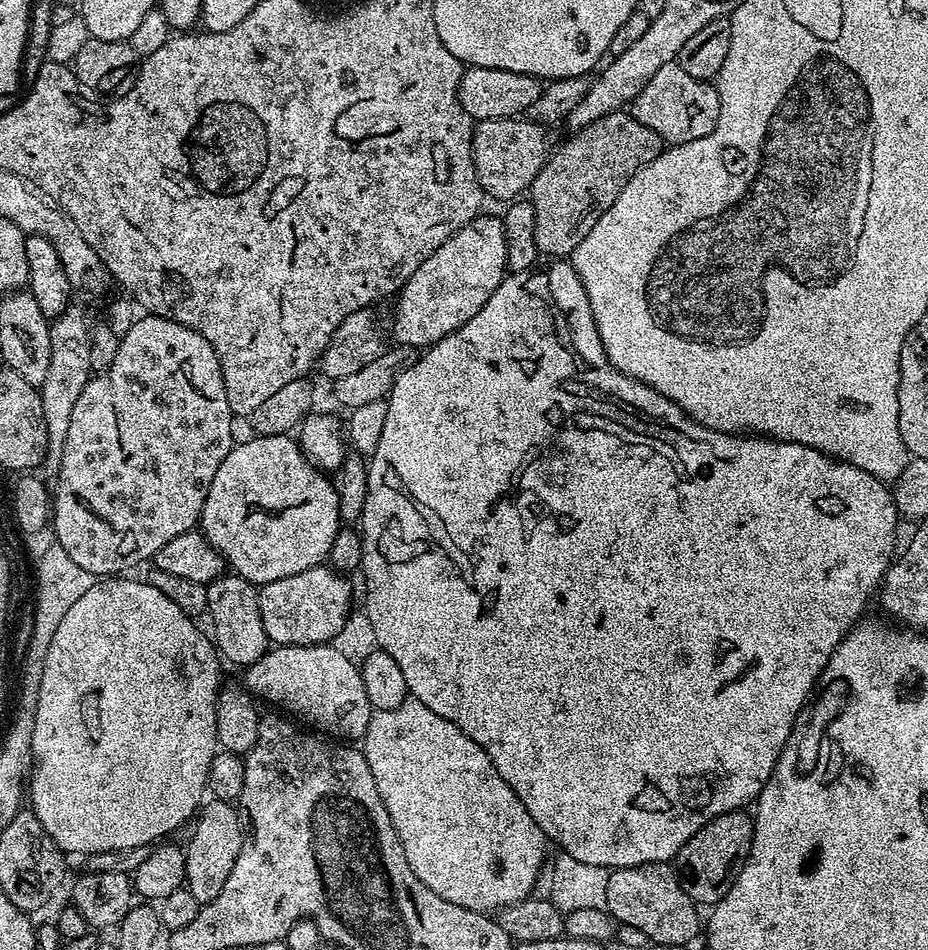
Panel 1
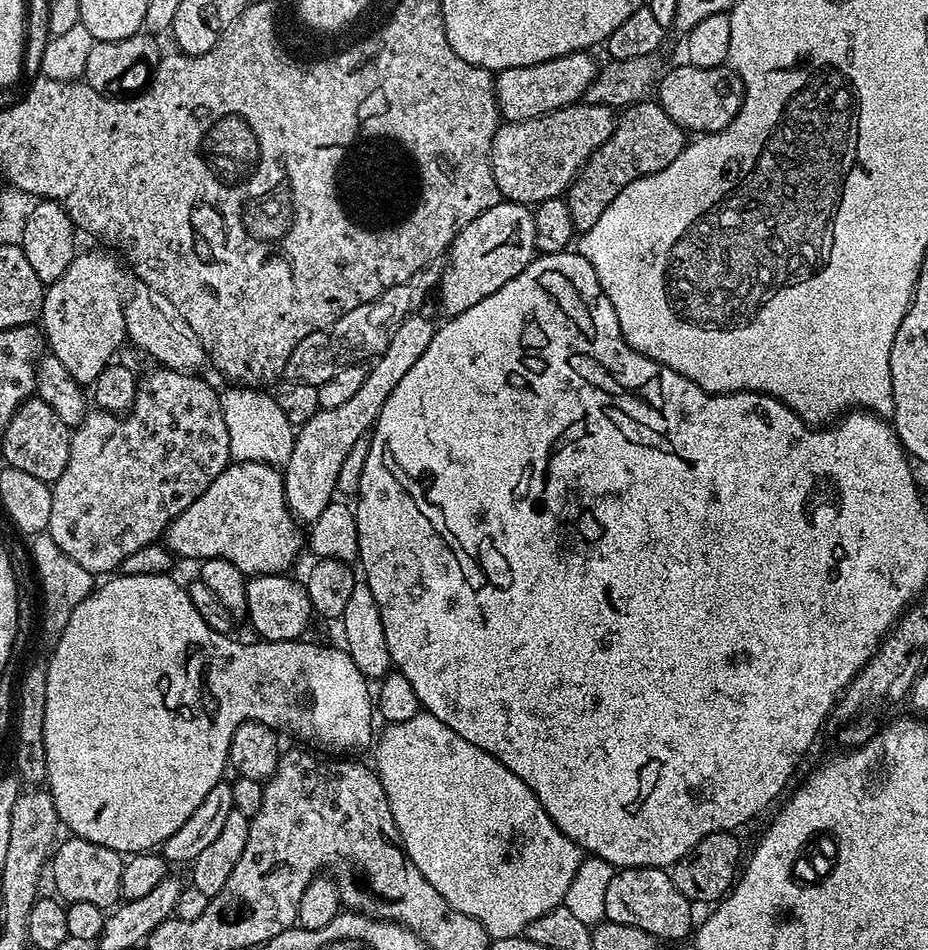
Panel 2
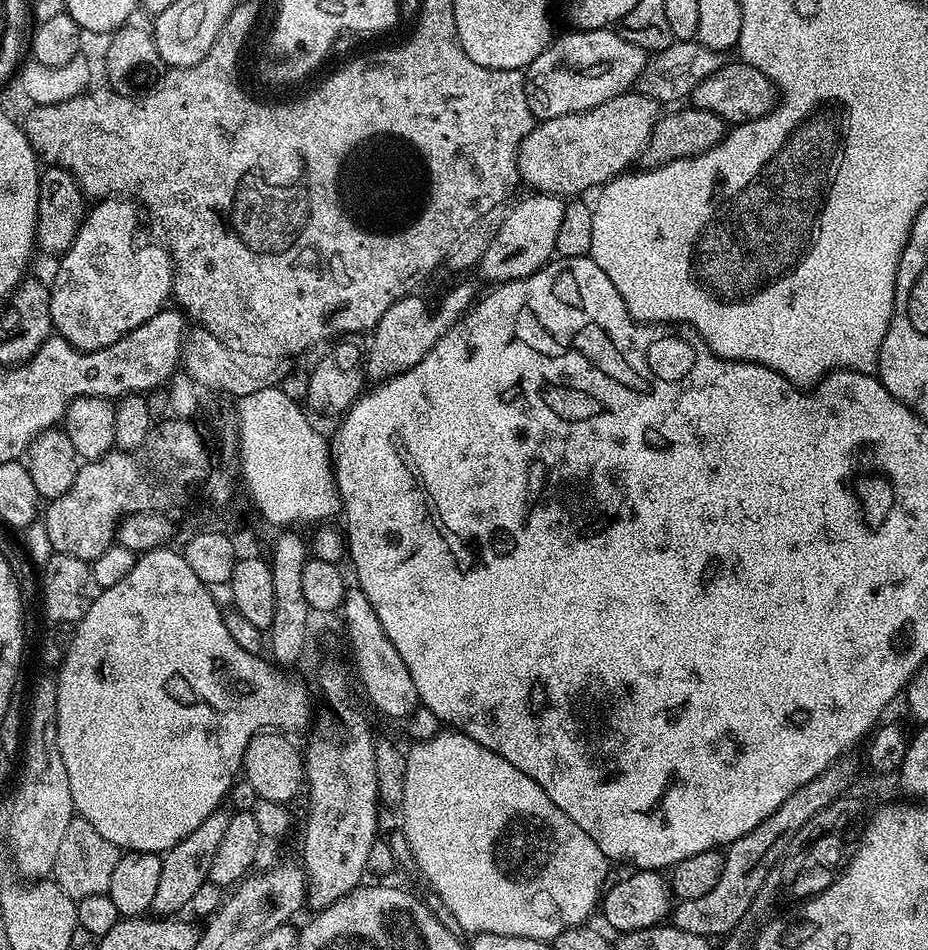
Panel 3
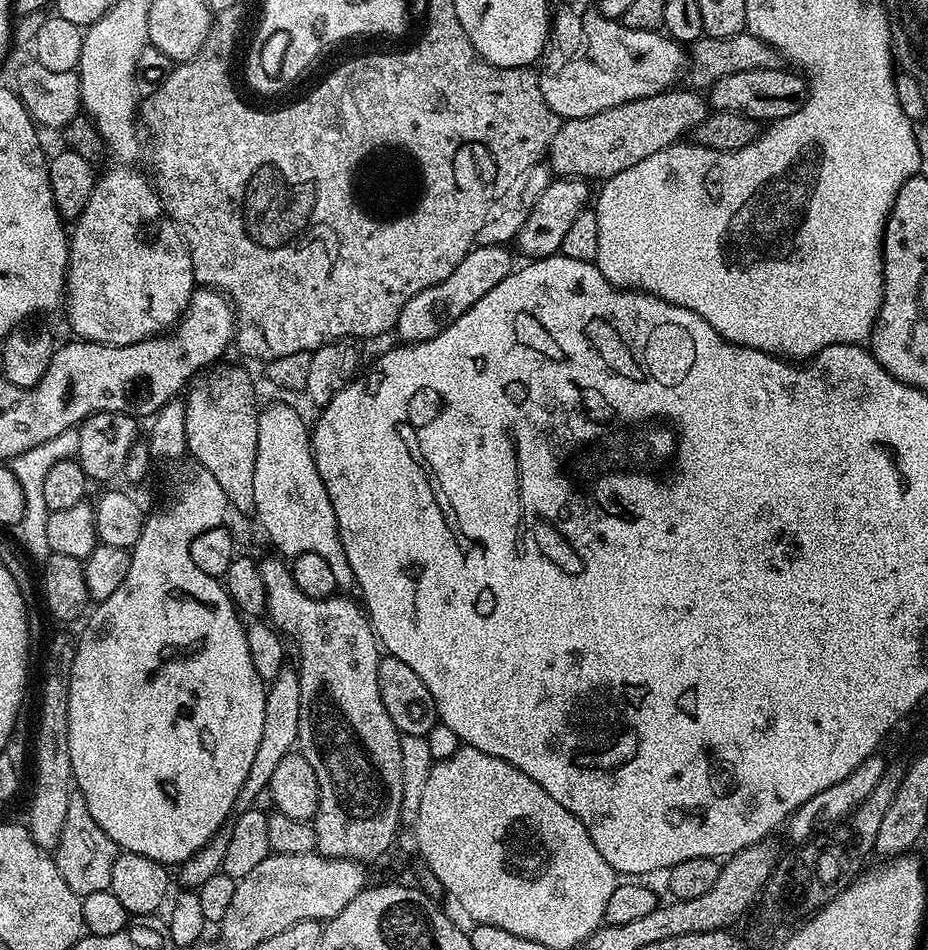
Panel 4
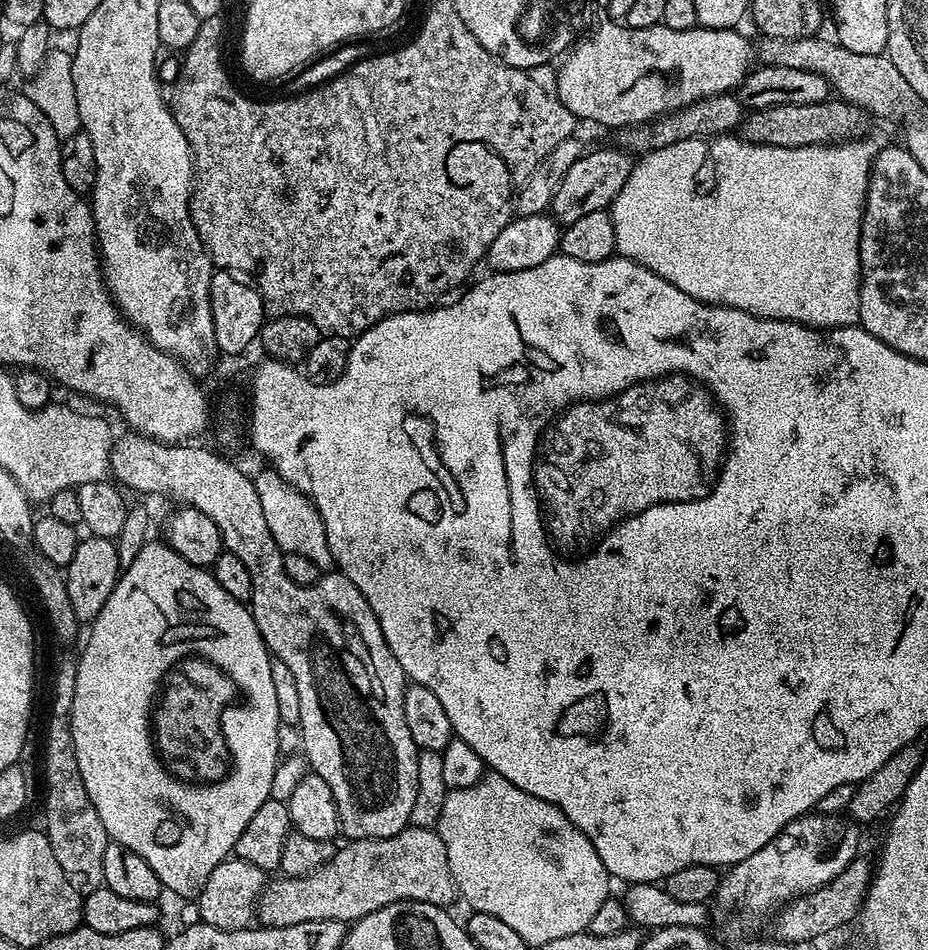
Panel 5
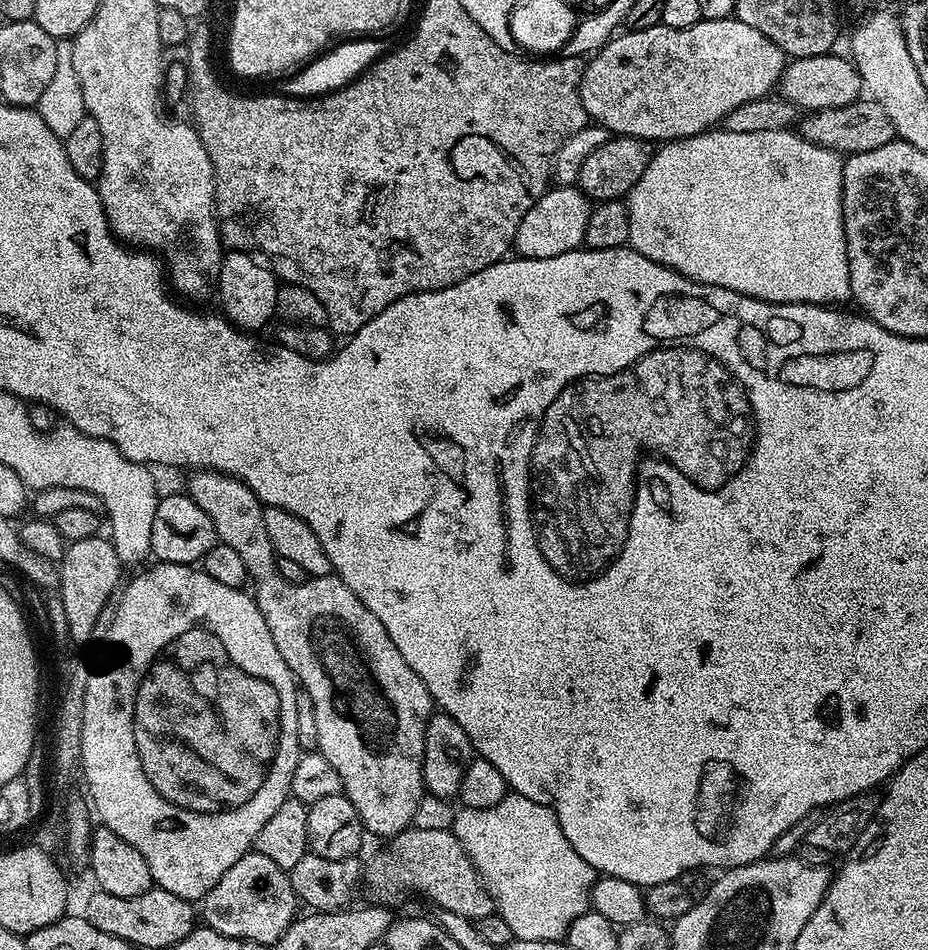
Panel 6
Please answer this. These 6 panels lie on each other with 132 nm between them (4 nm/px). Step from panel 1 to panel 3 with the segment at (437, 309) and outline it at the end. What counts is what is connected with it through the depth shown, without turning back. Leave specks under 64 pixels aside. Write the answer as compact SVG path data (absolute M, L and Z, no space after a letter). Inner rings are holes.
M528 194L500 220L500 229L491 233L488 244L478 263L478 271L496 284L507 280L521 280L543 268L553 259L556 250L558 226L562 222L565 201L559 196Z

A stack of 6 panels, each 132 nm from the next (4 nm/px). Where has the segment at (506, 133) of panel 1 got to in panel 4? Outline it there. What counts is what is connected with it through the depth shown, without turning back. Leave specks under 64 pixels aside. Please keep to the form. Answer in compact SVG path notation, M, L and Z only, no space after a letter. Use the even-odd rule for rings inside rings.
M676 91L638 98L586 118L564 120L546 153L551 171L560 178L603 182L622 170L630 170L630 166L638 166L642 158L650 158L650 154L683 141L687 132L695 133L696 127L707 120L710 105L699 91Z

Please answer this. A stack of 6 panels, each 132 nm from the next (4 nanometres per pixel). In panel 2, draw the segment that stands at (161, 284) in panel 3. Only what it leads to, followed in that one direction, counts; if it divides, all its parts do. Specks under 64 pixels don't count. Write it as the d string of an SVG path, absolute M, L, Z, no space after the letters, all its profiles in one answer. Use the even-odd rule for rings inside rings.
M81 251L72 260L72 265L66 270L66 274L62 274L62 278L58 278L53 284L47 285L46 291L44 293L44 305L40 311L39 323L44 324L42 327L42 336L46 341L46 348L48 344L47 351L54 358L58 358L58 362L62 362L62 366L66 366L66 370L74 377L77 384L81 386L92 386L95 385L98 374L102 374L102 370L108 364L113 363L116 351L119 350L123 344L126 344L126 329L124 326L124 300L122 295L120 296L120 288L116 285L116 264L108 256L103 256L100 252L84 252Z

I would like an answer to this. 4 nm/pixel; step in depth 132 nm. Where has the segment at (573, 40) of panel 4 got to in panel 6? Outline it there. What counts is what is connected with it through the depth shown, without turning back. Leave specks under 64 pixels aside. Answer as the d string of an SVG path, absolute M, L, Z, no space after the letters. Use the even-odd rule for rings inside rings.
M735 18L726 20L702 19L686 30L674 30L661 23L650 26L650 30L638 30L637 32L624 30L613 35L597 52L600 53L592 61L587 61L584 64L584 73L580 75L580 97L589 121L595 122L599 127L607 128L609 133L616 136L636 136L639 140L649 142L681 140L687 136L697 136L699 132L715 129L724 121L726 114L730 114L730 110L738 110L738 106L742 106L746 102L754 102L758 98L769 95L779 85L780 75L783 74L786 63L784 51L778 46L774 46L774 42L770 42L770 38L758 34L758 30L754 30L754 26L746 26L746 22Z

